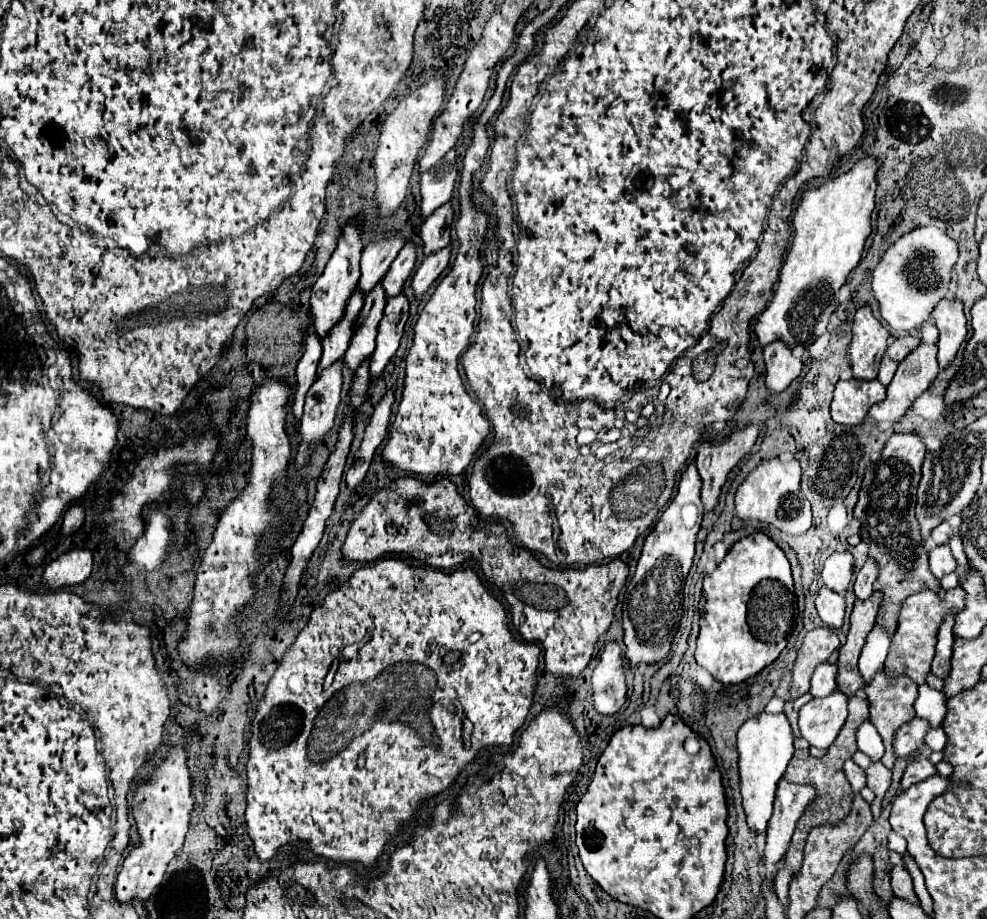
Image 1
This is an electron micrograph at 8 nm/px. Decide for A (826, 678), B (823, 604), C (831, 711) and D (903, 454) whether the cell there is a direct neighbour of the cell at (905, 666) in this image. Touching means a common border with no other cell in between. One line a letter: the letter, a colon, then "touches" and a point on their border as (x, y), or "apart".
A: apart
B: apart
C: apart
D: touches (905, 599)

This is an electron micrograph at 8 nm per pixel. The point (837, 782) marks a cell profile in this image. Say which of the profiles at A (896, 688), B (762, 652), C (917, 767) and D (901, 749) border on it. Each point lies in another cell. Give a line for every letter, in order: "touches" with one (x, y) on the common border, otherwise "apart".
A: touches (868, 705)
B: apart
C: apart
D: apart

